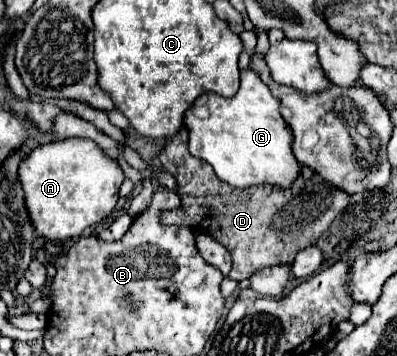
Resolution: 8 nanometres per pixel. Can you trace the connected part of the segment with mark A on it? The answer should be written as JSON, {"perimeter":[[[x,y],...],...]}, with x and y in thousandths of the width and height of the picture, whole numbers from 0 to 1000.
{"perimeter":[[[166,388],[91,410],[50,461],[45,494],[91,657],[131,680],[196,669],[217,640],[277,607],[312,511],[302,461],[217,388]]]}

